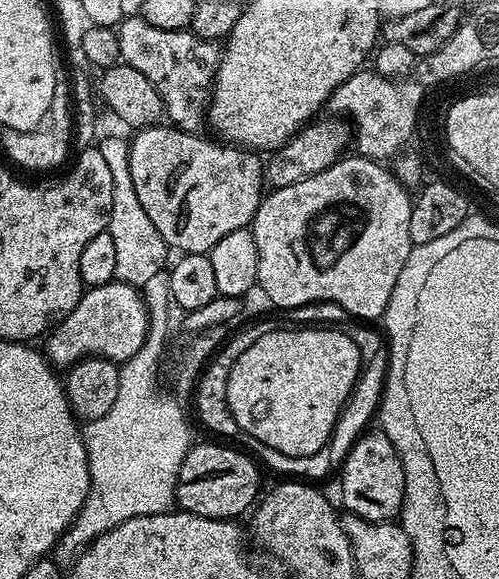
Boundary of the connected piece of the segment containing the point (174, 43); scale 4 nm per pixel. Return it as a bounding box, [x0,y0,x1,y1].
[116,16,222,132]

